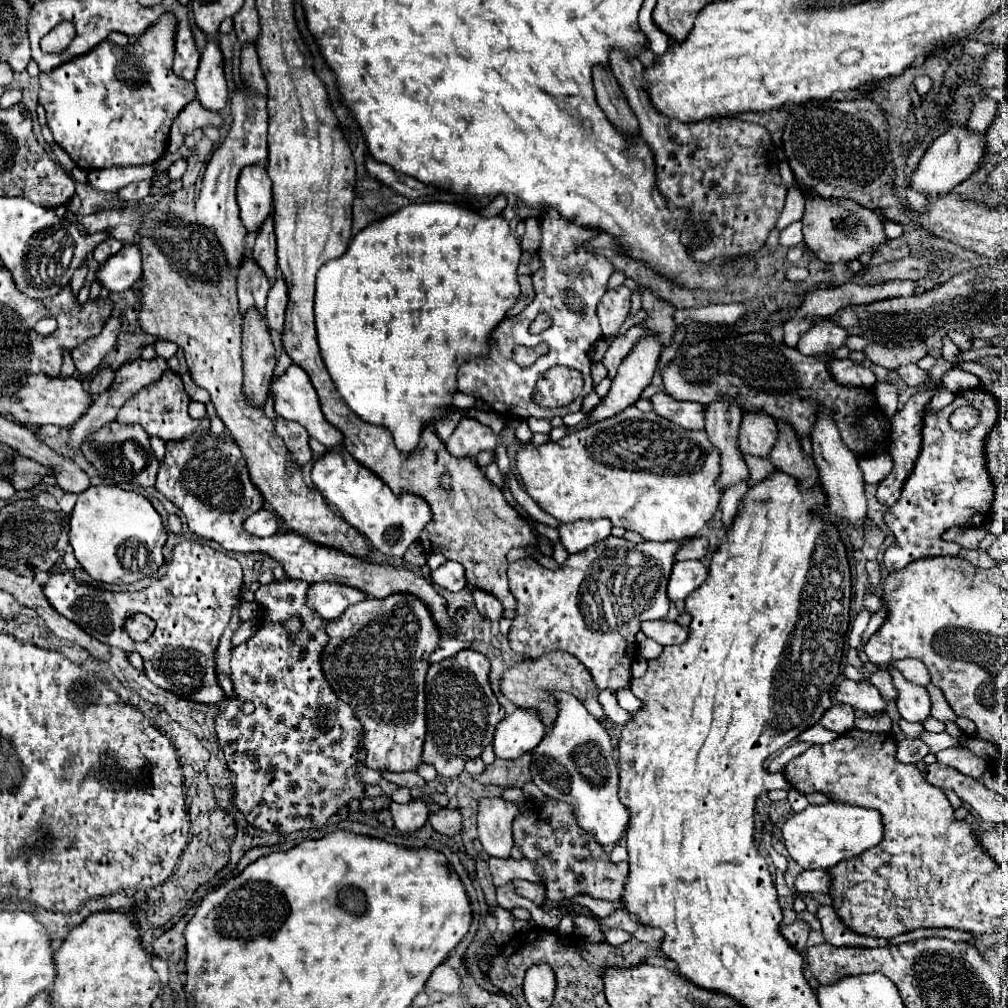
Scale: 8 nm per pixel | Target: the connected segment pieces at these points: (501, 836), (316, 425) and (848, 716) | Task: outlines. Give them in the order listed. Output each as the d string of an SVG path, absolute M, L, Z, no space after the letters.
M489 797L479 801L479 815L477 815L479 841L491 857L501 859L509 857L513 847L511 821L517 813L519 805L503 801L501 797Z
M291 365L283 375L275 377L275 379L271 381L271 385L269 385L269 393L271 393L271 397L273 397L273 409L275 409L275 413L277 413L279 417L283 417L283 419L287 419L287 421L295 419L299 425L303 425L303 427L307 429L307 433L309 433L311 437L315 437L315 439L317 439L319 443L323 443L327 449L331 449L331 447L335 447L335 445L339 445L339 443L343 441L341 433L339 433L333 425L329 425L329 423L325 421L325 417L323 417L323 413L321 413L321 409L319 409L317 393L315 393L315 389L313 389L313 385L311 385L311 381L309 381L309 375L307 375L299 365Z
M831 705L829 711L823 713L821 717L821 725L829 731L835 731L835 733L845 733L853 727L853 721L855 721L855 713L853 713L853 707L845 707L845 705Z

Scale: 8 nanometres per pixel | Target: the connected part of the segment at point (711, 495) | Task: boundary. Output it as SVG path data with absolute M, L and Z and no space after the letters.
M627 407L611 419L567 433L561 441L549 441L539 447L533 447L531 443L521 445L517 453L517 473L531 499L555 519L569 523L605 517L613 527L637 531L645 541L681 543L699 535L719 505L723 495L723 491L717 491L717 475L721 471L719 457L721 455L717 455L717 449L709 443L705 431L685 431L653 411L643 413L637 407Z

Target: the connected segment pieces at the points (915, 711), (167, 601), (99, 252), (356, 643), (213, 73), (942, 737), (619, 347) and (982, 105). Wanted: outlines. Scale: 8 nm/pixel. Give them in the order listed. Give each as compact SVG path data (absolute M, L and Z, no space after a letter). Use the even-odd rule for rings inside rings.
M889 667L889 673L891 673L891 679L893 679L893 685L899 691L899 697L897 697L899 715L907 721L923 723L929 717L929 707L931 707L931 701L929 701L925 687L909 683L901 675L901 671L895 669L895 667Z
M183 541L173 549L167 575L143 591L113 593L93 589L75 579L71 571L57 571L49 575L43 593L57 613L77 623L97 641L141 653L145 659L145 675L157 687L199 703L219 703L225 693L217 685L213 657L231 611L239 603L241 585L243 569L229 553L217 551L201 541ZM125 613L149 615L155 621L153 635L147 641L131 641L125 631Z
M105 239L105 241L101 241L101 243L95 247L93 259L95 259L97 263L105 263L105 259L111 257L111 255L115 255L117 251L121 251L121 247L123 247L121 241L117 241L117 239Z
M389 595L385 599L365 599L353 607L349 607L339 619L335 619L333 623L327 623L327 633L329 633L329 643L325 647L323 653L323 671L325 677L329 679L329 685L335 689L337 697L343 699L345 703L349 703L357 715L357 719L361 721L361 725L365 727L363 733L363 743L365 743L365 751L367 751L367 759L365 765L369 769L377 769L377 771L415 771L423 759L421 759L421 751L423 751L423 741L425 741L425 731L427 731L427 723L425 723L425 675L429 669L429 655L437 649L439 641L441 641L441 631L437 627L437 623L431 617L429 607L425 607L425 603L421 603L421 599L417 599L415 595Z
M213 41L207 43L201 55L195 87L197 87L197 99L205 109L221 111L227 105L229 93L223 75L223 55L219 51L219 45Z
M921 731L919 739L929 745L931 753L937 753L941 749L947 749L947 747L955 747L957 745L957 739L951 737L949 733L929 733L929 731Z
M635 325L635 327L631 327L627 333L617 335L617 337L611 341L611 345L609 345L609 349L607 349L605 357L603 357L603 365L607 367L611 379L615 377L617 367L621 365L621 361L625 359L625 355L633 349L633 345L635 345L643 335L645 335L645 329L643 329L641 325Z
M983 97L975 107L969 117L967 127L975 133L985 133L993 121L995 121L995 111L997 111L997 101L991 97Z

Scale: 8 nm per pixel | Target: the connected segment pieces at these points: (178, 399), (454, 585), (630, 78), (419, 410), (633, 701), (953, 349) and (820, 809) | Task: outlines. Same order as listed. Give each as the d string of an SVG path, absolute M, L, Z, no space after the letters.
M165 371L165 375L151 383L149 387L139 389L125 405L119 409L117 421L119 423L139 423L149 437L159 437L167 441L179 441L181 437L205 437L209 431L209 419L191 419L187 413L189 395L183 389L183 381L177 373Z
M445 561L439 569L431 573L431 579L435 585L447 589L447 591L461 591L467 587L467 579L463 573L461 563L457 561Z
M609 51L609 65L639 119L641 139L649 143L653 151L657 167L657 189L667 199L667 207L679 207L689 213L681 231L681 243L685 243L691 259L697 263L711 263L713 259L743 257L763 249L787 197L787 185L779 173L779 159L775 155L771 133L763 125L745 123L731 117L705 119L697 123L681 123L677 119L669 119L655 111L649 95L643 91L643 65L637 57L621 55L621 51Z
M413 203L407 207L401 207L389 217L377 219L369 223L365 229L361 229L353 241L349 243L345 255L331 259L325 263L317 273L317 289L315 289L315 327L317 327L317 341L321 349L321 357L325 361L325 367L339 389L341 397L347 401L347 405L357 411L357 415L373 425L383 425L393 433L395 445L399 451L409 453L413 447L417 447L417 441L421 437L421 429L431 425L435 419L447 415L451 409L445 407L445 403L451 403L451 395L457 393L457 369L467 359L473 359L477 355L485 355L489 333L505 319L505 313L513 307L519 295L519 283L517 283L517 265L521 259L521 247L519 241L511 235L509 223L497 215L497 217L483 217L477 215L469 205L457 205L457 203Z
M621 687L615 693L617 693L619 707L623 707L625 711L637 711L637 707L643 707L643 703L637 701L637 697L629 691L629 687Z
M944 338L943 340L943 347L942 347L942 357L952 364L953 367L957 367L961 361L957 355L959 355L960 349L949 339Z
M829 801L825 805L809 805L801 813L789 817L781 831L789 857L803 869L829 869L879 845L883 839L883 819L877 809Z

